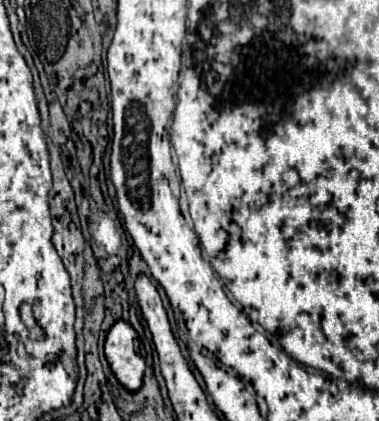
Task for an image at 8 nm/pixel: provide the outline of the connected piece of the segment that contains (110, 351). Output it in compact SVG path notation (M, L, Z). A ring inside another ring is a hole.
M117 320L105 340L105 356L117 380L127 390L139 390L145 372L145 352L135 328L127 320Z

